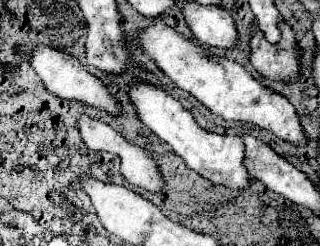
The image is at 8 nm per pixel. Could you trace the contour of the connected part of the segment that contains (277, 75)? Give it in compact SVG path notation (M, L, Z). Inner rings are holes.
M256 21L252 23L250 37L250 63L258 73L272 81L292 81L298 79L298 57L300 49L296 45L294 31L286 21L278 21L278 29L282 33L278 43L270 43L262 31L258 31Z

